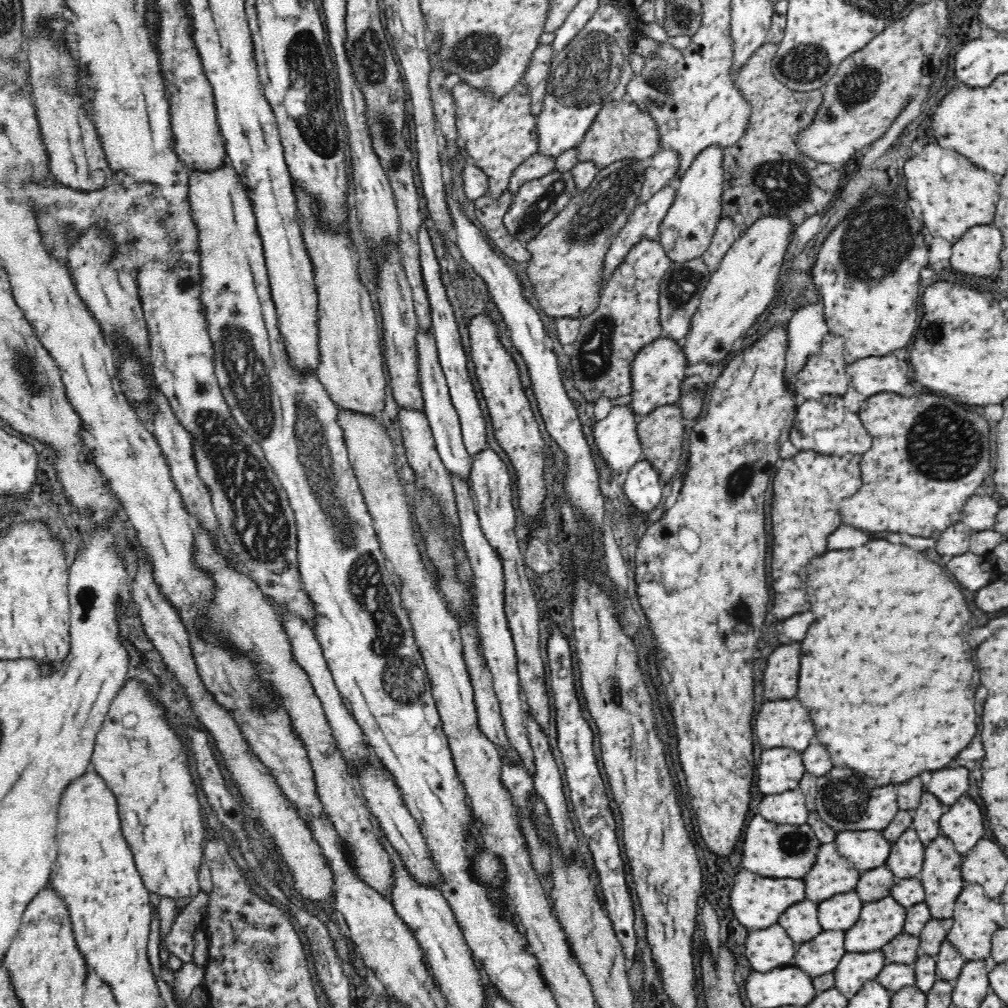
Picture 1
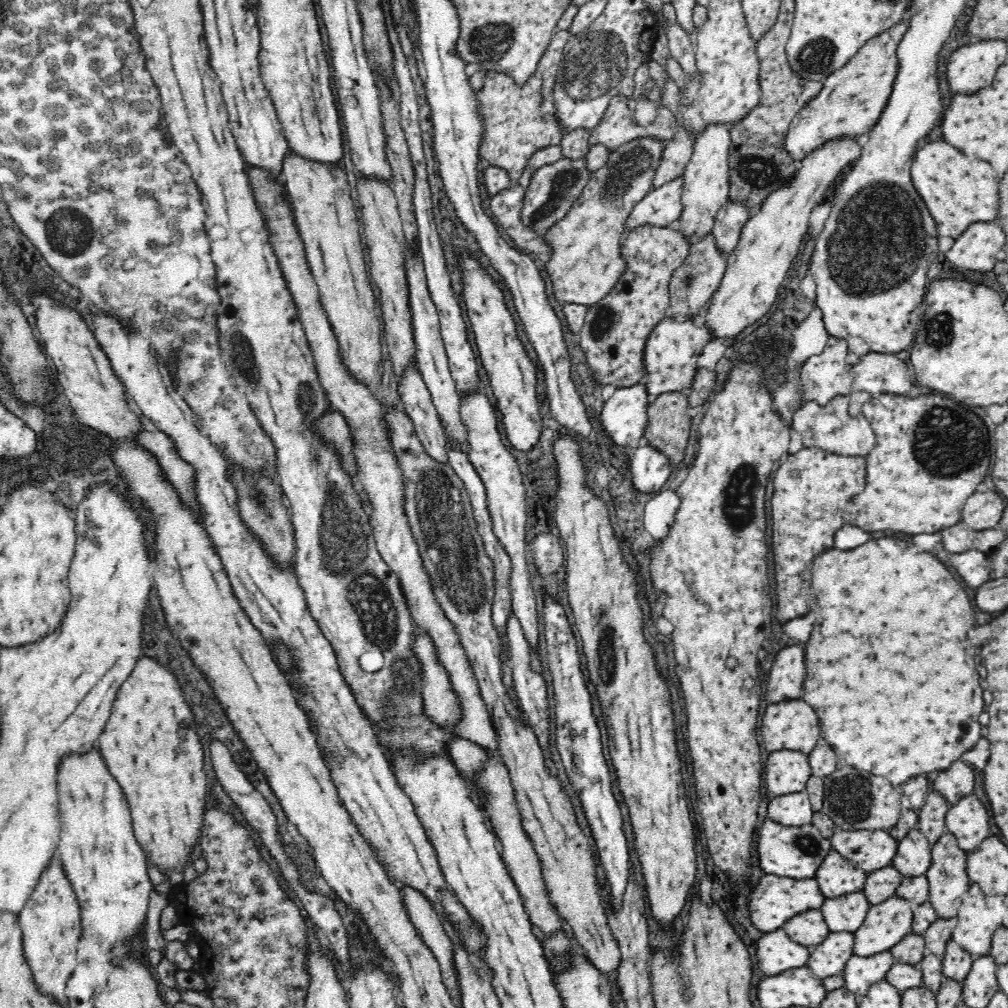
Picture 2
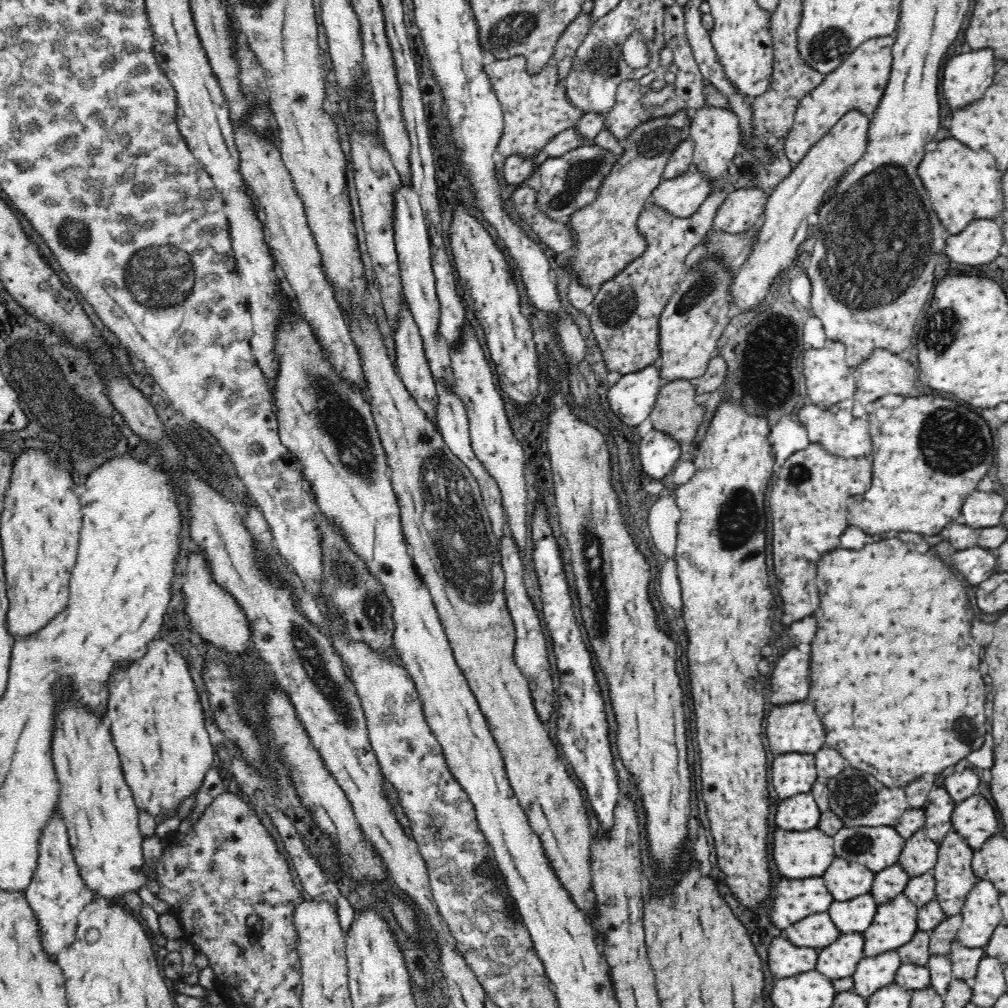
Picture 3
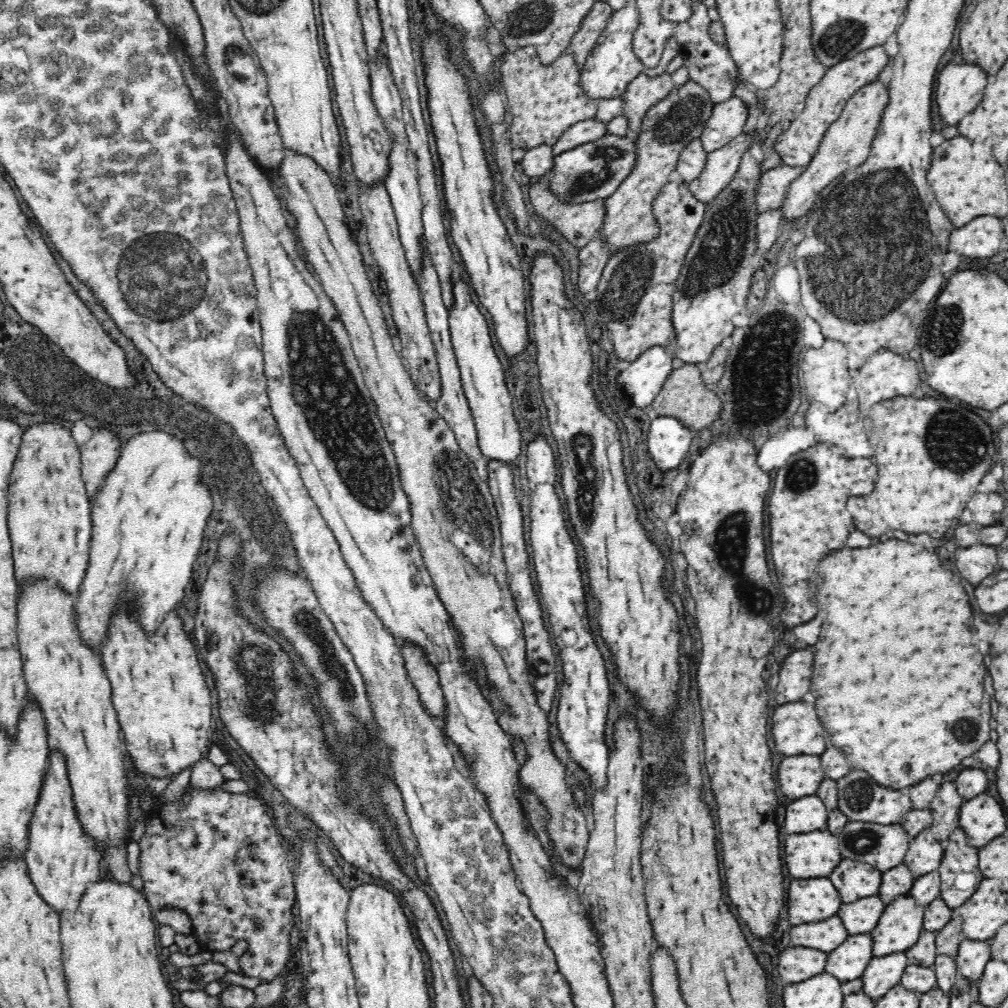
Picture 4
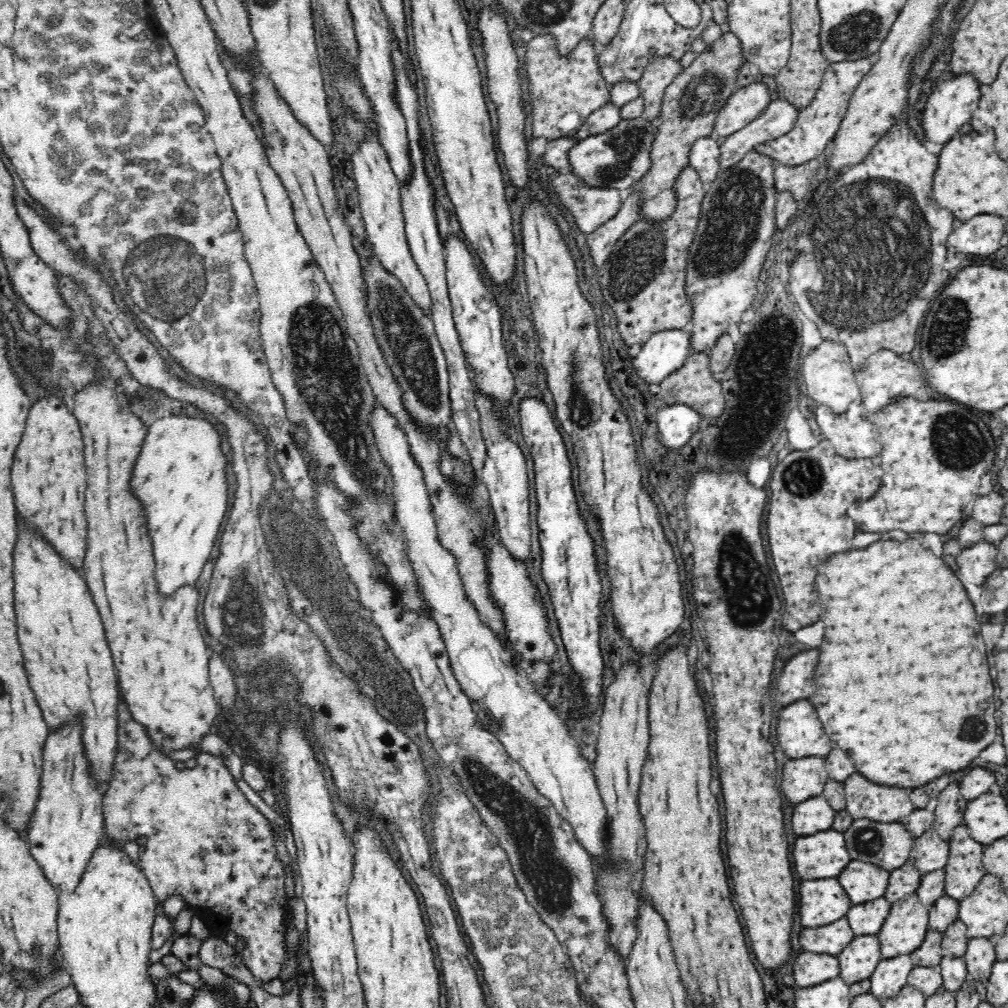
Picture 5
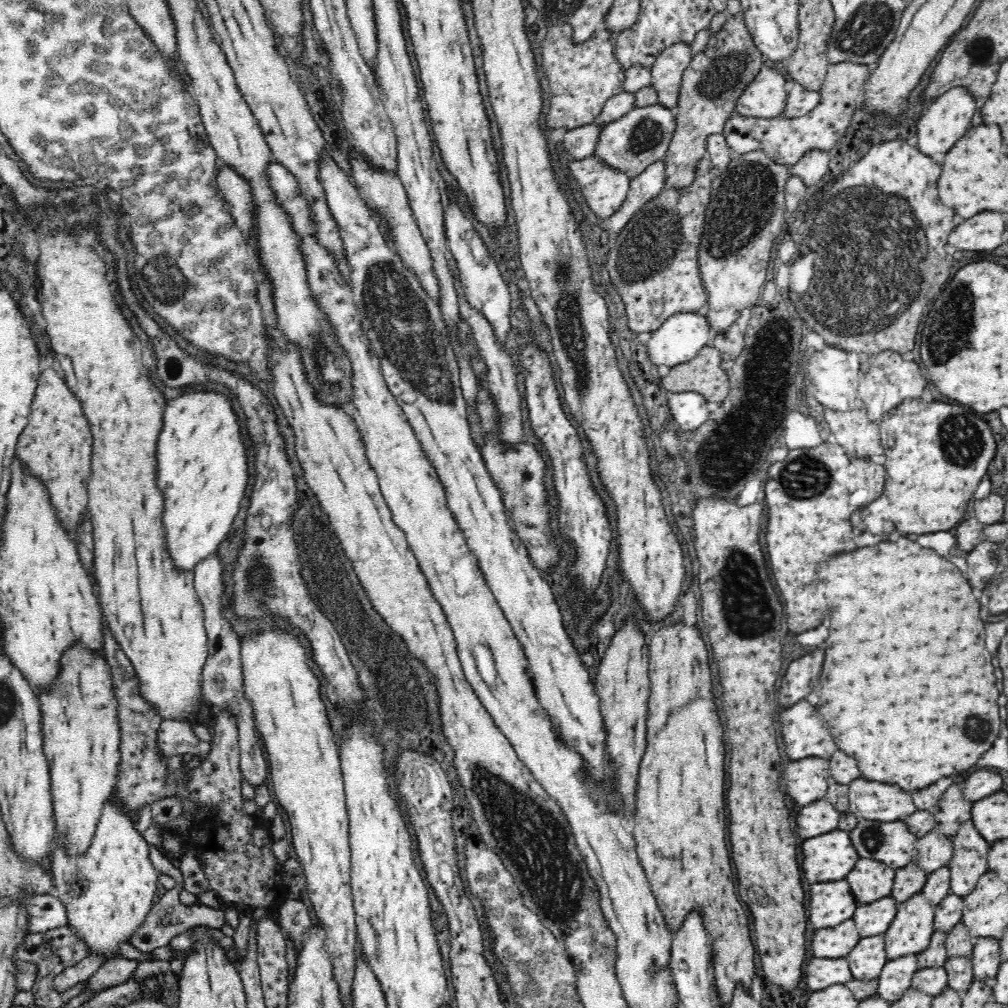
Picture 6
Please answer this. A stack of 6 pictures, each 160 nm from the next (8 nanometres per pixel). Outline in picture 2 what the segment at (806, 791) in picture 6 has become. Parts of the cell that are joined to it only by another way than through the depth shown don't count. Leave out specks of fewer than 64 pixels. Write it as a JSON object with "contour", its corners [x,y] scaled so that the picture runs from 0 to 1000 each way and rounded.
{"contour":[[[790,744],[766,746],[758,760],[758,778],[761,789],[771,791],[776,788],[798,785],[805,768],[802,750]]]}

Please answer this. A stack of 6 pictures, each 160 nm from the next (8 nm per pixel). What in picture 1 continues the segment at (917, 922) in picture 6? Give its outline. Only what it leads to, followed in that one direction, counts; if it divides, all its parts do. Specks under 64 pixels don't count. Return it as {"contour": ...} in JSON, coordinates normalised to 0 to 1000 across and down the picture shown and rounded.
{"contour":[[[881,888],[857,897],[851,915],[837,924],[837,941],[841,945],[863,944],[885,934],[897,923],[899,902]]]}

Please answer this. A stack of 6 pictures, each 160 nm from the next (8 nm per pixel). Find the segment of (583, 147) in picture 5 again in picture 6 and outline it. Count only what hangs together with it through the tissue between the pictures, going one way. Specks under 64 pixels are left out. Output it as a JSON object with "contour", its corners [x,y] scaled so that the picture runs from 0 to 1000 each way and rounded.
{"contour":[[[653,102],[639,107],[629,106],[617,117],[597,125],[588,155],[595,162],[621,172],[623,178],[627,179],[634,176],[645,163],[659,159],[669,125],[671,125],[669,109]]]}

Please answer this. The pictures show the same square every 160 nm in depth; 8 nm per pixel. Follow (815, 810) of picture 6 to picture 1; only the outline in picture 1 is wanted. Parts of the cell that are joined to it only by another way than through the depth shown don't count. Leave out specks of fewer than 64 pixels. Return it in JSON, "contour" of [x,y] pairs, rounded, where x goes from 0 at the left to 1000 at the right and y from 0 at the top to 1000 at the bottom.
{"contour":[[[793,783],[758,789],[752,797],[752,808],[762,815],[777,818],[800,817],[803,805],[799,790]]]}

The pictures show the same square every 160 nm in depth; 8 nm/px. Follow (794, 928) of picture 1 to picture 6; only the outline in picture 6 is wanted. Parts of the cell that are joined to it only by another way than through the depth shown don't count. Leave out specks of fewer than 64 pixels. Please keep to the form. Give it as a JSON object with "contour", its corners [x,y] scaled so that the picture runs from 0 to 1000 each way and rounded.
{"contour":[[[845,912],[831,919],[808,923],[805,941],[809,950],[836,950],[853,933],[851,922]]]}

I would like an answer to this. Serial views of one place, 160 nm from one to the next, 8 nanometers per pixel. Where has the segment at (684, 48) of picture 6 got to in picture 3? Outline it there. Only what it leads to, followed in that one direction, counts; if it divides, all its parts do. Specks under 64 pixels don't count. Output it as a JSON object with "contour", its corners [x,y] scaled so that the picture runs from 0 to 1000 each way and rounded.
{"contour":[[[619,80],[613,84],[610,95],[609,105],[600,113],[597,128],[601,128],[607,132],[607,135],[613,139],[619,139],[632,125],[643,121],[645,118],[655,116],[666,116],[673,110],[677,109],[678,102],[671,96],[666,95],[657,105],[645,106],[644,109],[637,107],[635,97],[637,97],[640,88],[638,88],[633,80]]]}

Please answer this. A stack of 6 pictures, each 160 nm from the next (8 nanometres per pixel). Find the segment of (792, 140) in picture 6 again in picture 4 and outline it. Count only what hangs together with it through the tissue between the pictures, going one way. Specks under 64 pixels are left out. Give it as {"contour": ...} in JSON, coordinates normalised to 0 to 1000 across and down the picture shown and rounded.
{"contour":[[[873,44],[855,50],[849,56],[821,67],[813,81],[802,92],[800,101],[798,101],[800,102],[798,109],[768,142],[769,150],[775,155],[777,163],[785,166],[801,164],[806,159],[806,155],[810,153],[810,149],[812,149],[812,145],[822,125],[837,109],[841,98],[845,97],[851,88],[870,80],[883,62],[884,57]]]}

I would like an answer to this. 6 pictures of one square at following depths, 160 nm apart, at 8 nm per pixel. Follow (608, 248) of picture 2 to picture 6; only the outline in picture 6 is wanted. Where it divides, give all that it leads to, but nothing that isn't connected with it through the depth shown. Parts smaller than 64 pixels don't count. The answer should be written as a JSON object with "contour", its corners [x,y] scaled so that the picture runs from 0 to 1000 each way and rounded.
{"contour":[[[736,12],[721,17],[717,28],[707,34],[697,51],[687,57],[677,73],[673,101],[669,107],[669,131],[659,156],[659,185],[657,188],[678,189],[688,179],[690,163],[700,154],[700,137],[714,133],[720,119],[728,115],[732,95],[746,79],[756,63],[757,56],[738,25]]]}

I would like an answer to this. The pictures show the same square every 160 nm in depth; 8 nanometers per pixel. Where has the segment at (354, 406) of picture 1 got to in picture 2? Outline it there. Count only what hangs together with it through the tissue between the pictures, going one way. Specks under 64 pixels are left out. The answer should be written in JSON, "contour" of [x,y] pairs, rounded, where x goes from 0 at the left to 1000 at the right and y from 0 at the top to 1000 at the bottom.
{"contour":[[[287,151],[275,177],[283,184],[289,210],[302,242],[302,251],[313,283],[319,307],[327,318],[335,339],[337,358],[345,372],[361,384],[378,380],[379,339],[378,314],[373,312],[373,296],[367,285],[363,260],[359,253],[357,226],[353,206],[347,195],[347,185],[339,161],[332,164],[310,162]]]}

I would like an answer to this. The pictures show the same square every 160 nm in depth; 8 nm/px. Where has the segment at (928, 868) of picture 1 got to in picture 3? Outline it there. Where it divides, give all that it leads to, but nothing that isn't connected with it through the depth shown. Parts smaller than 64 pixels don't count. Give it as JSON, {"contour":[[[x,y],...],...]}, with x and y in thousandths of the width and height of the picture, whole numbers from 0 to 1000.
{"contour":[[[944,823],[932,835],[929,857],[925,863],[929,876],[928,892],[943,910],[953,907],[959,887],[971,873],[964,865],[964,843]]]}

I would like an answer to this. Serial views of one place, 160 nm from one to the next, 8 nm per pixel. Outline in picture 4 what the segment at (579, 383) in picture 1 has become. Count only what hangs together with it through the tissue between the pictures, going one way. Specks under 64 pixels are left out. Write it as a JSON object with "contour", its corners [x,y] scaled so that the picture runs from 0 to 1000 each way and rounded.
{"contour":[[[661,182],[648,201],[654,232],[647,240],[635,241],[604,255],[590,288],[597,319],[607,332],[613,356],[628,360],[648,343],[663,344],[670,339],[667,324],[667,294],[670,280],[688,236],[698,220],[702,203],[693,200],[681,182]]]}

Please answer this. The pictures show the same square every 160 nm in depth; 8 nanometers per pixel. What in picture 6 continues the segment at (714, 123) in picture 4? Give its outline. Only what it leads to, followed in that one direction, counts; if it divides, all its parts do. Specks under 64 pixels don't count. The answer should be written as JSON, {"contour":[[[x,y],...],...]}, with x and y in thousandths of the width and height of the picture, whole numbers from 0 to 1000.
{"contour":[[[766,67],[748,76],[732,95],[728,114],[748,117],[770,117],[780,103],[780,77]]]}

